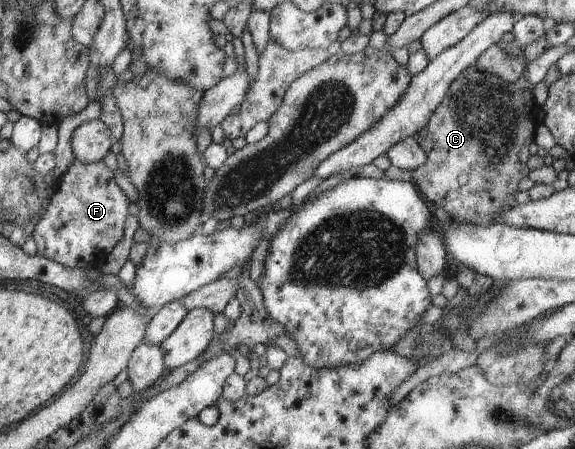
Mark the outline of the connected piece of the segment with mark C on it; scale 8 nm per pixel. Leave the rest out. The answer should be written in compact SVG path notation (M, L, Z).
M470 67L463 72L449 88L444 102L434 111L426 128L413 137L426 153L426 162L412 171L412 180L422 189L429 205L443 207L450 219L480 226L496 223L502 210L517 206L515 196L518 184L523 177L529 175L527 160L529 147L535 139L537 131L536 111L533 87L522 77L510 83L498 79L488 79L488 73Z

